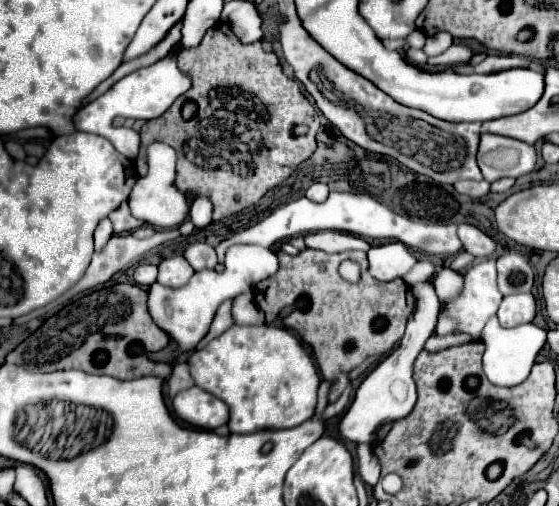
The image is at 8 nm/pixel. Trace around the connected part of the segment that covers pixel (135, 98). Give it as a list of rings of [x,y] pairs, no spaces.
[[[168,54],[166,58],[146,66],[146,68],[138,68],[136,72],[124,76],[122,80],[118,80],[106,94],[98,96],[94,102],[90,102],[88,106],[80,108],[80,112],[76,114],[74,118],[74,124],[78,130],[84,130],[84,132],[94,132],[98,136],[104,136],[108,138],[122,154],[126,154],[128,158],[136,158],[138,154],[138,144],[140,144],[140,136],[138,132],[132,128],[114,127],[112,126],[112,120],[116,116],[122,116],[124,118],[132,118],[134,120],[152,120],[162,116],[170,104],[180,96],[184,94],[188,88],[192,86],[192,80],[190,76],[187,76],[176,66],[176,58],[174,54]]]

